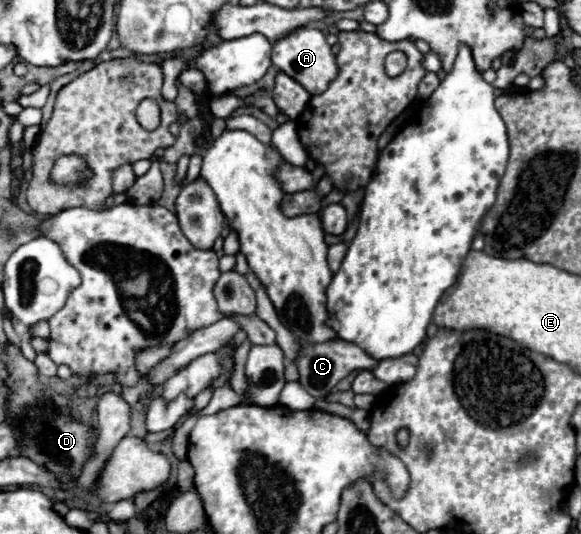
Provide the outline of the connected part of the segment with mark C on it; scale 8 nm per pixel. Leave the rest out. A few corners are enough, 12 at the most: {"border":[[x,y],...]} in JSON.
{"border":[[346,340],[302,344],[300,384],[326,398],[352,370],[378,360]]}

